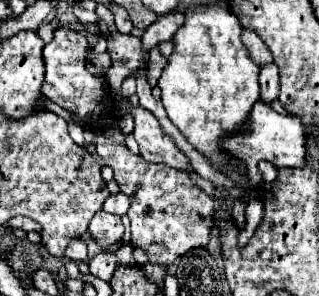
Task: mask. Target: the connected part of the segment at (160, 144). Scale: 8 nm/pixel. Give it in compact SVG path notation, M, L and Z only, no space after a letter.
M129 106L129 114L135 120L135 140L139 144L141 154L145 154L151 162L163 162L167 166L189 170L189 160L175 148L173 140L161 132L157 118L145 110L143 106Z

